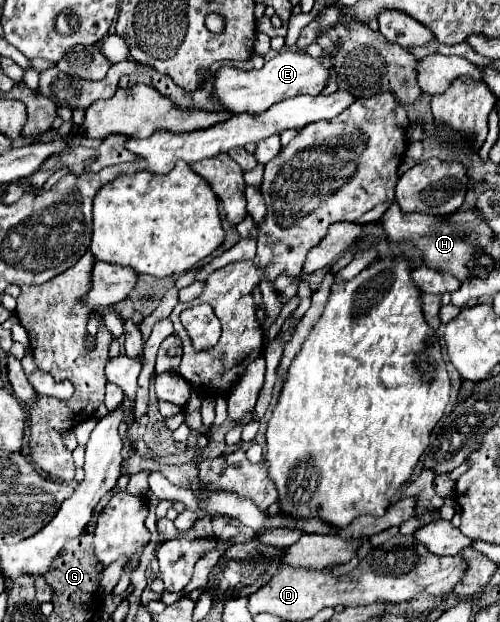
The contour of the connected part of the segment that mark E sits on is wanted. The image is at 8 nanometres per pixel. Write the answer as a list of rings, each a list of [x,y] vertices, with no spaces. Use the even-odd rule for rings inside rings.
[[[281,49],[273,59],[265,61],[265,65],[261,69],[241,71],[233,65],[223,65],[215,73],[211,95],[213,95],[213,99],[217,99],[231,113],[241,113],[241,111],[261,113],[261,111],[269,109],[273,103],[285,101],[285,99],[301,95],[301,93],[319,95],[321,89],[327,83],[331,65],[333,65],[333,61],[321,63],[321,61],[309,57],[307,53]],[[233,105],[237,105],[237,107],[233,107]]]

